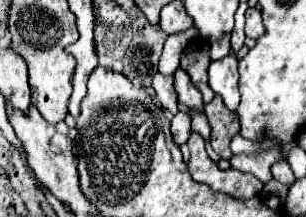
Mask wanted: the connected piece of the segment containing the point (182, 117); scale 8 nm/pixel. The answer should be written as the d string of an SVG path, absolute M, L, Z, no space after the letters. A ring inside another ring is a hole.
M178 112L178 114L172 118L170 130L172 130L174 140L176 140L180 146L186 144L188 136L190 136L190 116L188 116L186 112Z

